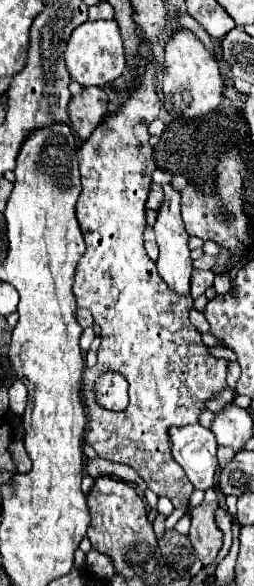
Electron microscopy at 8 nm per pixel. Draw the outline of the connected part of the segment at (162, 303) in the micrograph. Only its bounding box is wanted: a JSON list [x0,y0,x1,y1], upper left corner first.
[74,53,230,507]

